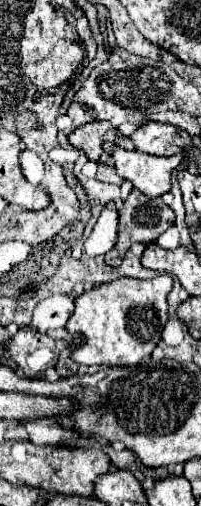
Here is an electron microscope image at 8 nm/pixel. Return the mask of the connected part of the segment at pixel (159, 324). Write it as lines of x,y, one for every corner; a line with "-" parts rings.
157,275
153,279
121,277
75,297
75,311
65,329
85,335
85,343
71,353
71,359
81,365
139,365
161,341
161,331
167,323
167,293
171,287
173,279
169,275

